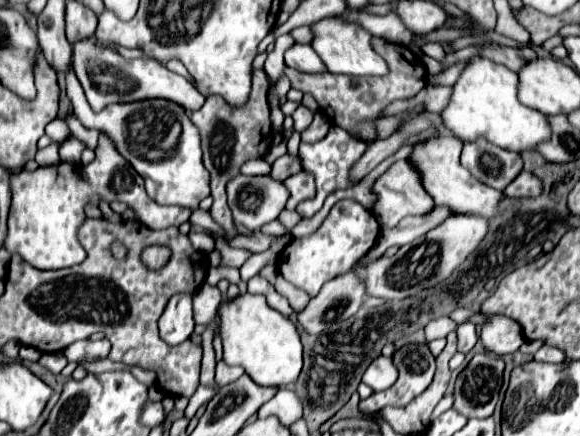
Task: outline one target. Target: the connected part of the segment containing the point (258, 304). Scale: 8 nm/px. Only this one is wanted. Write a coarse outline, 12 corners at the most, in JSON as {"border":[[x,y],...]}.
{"border":[[261,294],[217,308],[223,362],[261,386],[295,382],[295,324]]}

